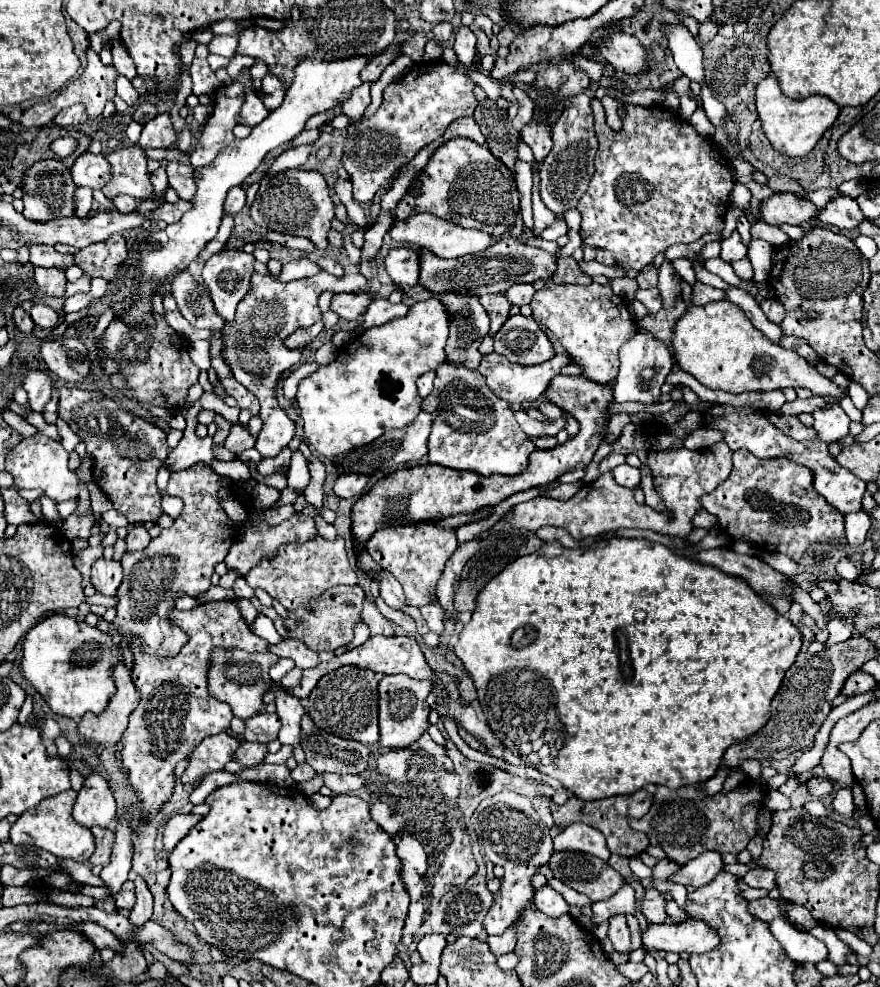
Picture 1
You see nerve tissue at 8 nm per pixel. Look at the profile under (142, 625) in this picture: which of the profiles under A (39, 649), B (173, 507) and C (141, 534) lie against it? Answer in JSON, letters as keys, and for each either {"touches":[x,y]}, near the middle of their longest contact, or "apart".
{"A":{"touches":[114,639]},"B":{"touches":[181,500]},"C":{"touches":[141,549]}}

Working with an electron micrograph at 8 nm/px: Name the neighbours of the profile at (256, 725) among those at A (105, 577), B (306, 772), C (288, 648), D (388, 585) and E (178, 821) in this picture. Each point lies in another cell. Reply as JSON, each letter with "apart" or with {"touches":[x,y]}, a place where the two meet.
{"A":"apart","B":"apart","C":"apart","D":"apart","E":"apart"}

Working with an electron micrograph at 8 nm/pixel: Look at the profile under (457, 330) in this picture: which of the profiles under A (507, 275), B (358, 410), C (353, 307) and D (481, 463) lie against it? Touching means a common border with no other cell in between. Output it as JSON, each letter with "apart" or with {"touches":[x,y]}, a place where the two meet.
{"A":{"touches":[459,293]},"B":{"touches":[448,324]},"C":"apart","D":{"touches":[460,364]}}

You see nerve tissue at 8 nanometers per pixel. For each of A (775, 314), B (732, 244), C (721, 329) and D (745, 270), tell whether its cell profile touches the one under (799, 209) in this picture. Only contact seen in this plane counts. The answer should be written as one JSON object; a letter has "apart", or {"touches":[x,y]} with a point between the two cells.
{"A":"apart","B":"apart","C":"apart","D":"apart"}

